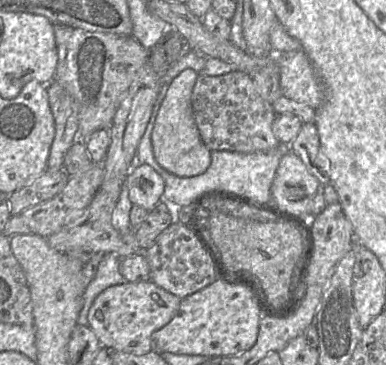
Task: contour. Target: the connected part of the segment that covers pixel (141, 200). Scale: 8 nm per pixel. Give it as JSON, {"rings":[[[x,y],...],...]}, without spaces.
{"rings":[[[136,164],[126,178],[131,203],[152,210],[163,200],[165,182],[163,178],[147,164]]]}

